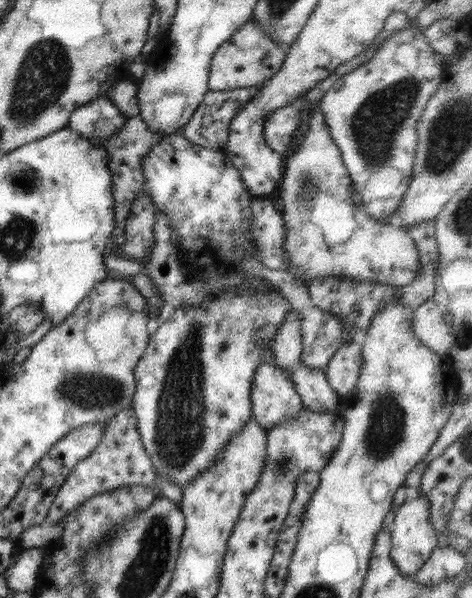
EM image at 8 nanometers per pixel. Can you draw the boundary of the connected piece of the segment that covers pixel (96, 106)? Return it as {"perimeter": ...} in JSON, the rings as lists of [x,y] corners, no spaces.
{"perimeter":[[[103,95],[72,111],[67,126],[83,138],[98,138],[104,141],[108,133],[98,126],[102,119],[110,121],[110,129],[114,131],[121,128],[128,118],[121,114],[115,103]]]}

